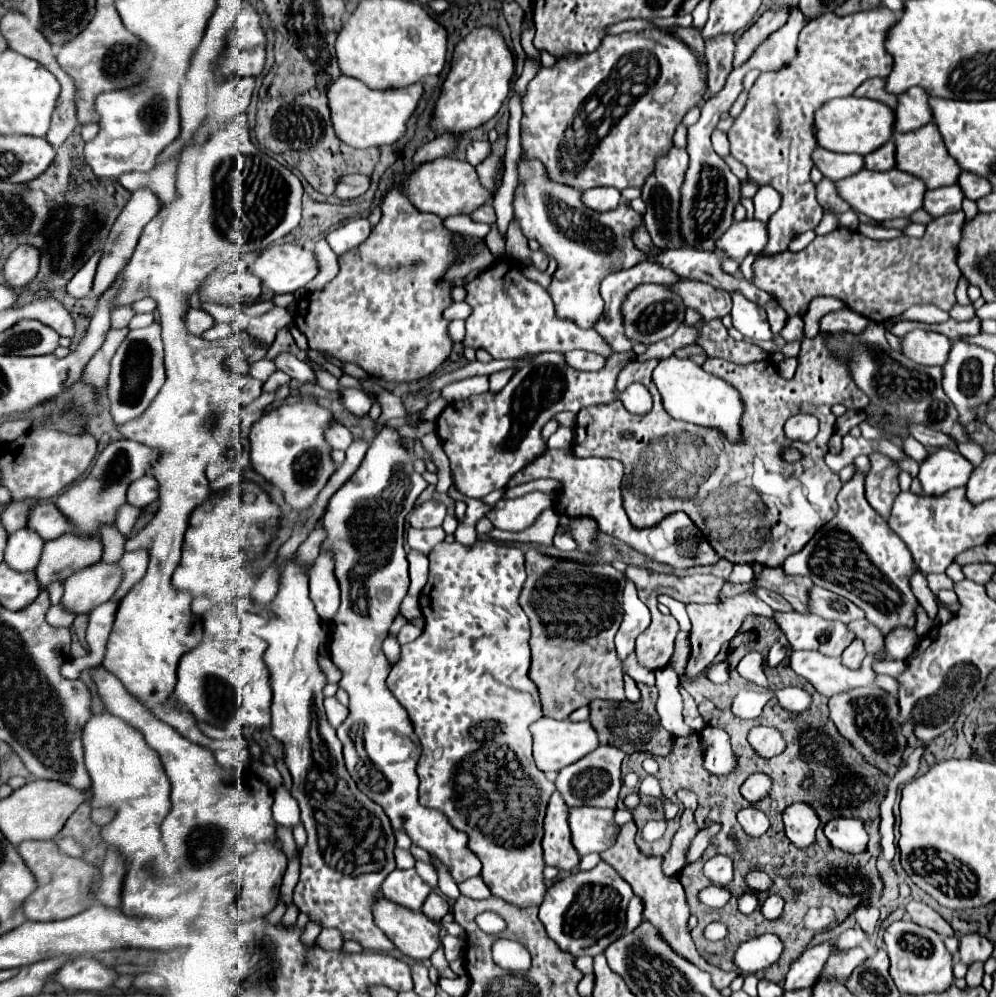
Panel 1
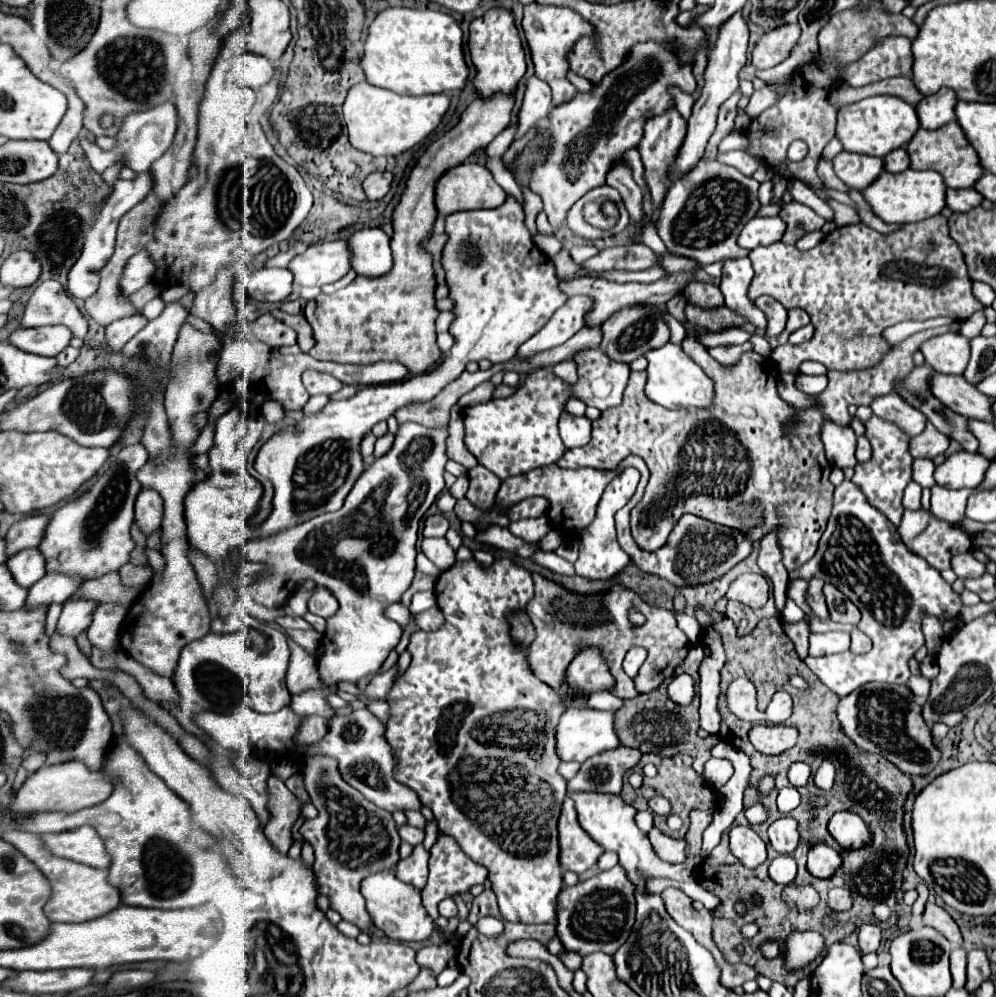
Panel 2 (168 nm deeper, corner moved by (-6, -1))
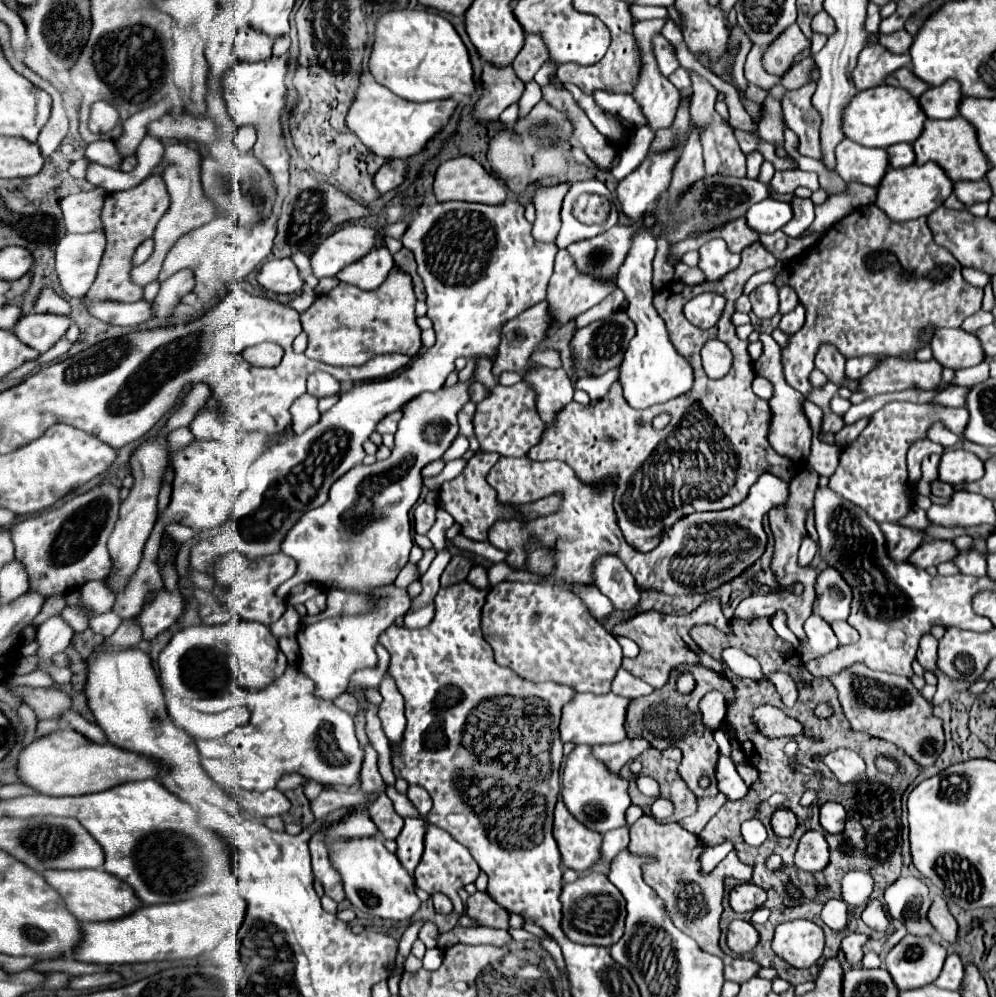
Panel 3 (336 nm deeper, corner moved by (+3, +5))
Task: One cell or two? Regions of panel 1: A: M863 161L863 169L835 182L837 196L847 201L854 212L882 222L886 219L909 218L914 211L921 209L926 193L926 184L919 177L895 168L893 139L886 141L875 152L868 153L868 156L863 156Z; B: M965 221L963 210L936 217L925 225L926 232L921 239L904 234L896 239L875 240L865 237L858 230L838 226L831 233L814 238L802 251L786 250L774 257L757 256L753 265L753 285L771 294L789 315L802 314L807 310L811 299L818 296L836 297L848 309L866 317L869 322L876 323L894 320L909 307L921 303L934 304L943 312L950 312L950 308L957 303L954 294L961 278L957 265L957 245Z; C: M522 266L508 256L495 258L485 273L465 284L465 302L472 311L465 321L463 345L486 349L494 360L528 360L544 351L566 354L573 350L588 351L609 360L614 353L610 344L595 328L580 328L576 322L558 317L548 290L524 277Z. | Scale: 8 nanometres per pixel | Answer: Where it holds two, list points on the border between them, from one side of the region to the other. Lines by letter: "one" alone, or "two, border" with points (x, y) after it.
A: two, border (863, 168), (871, 170), (894, 168)
B: one
C: one

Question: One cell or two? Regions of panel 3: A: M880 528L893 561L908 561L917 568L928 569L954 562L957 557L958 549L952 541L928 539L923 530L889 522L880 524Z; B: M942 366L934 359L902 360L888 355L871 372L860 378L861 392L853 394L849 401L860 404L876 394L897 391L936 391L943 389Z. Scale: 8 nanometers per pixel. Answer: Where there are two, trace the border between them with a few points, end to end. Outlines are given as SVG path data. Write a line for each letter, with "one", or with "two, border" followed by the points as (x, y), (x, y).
A: two, border (927, 538), (909, 556), (908, 560)
B: one

